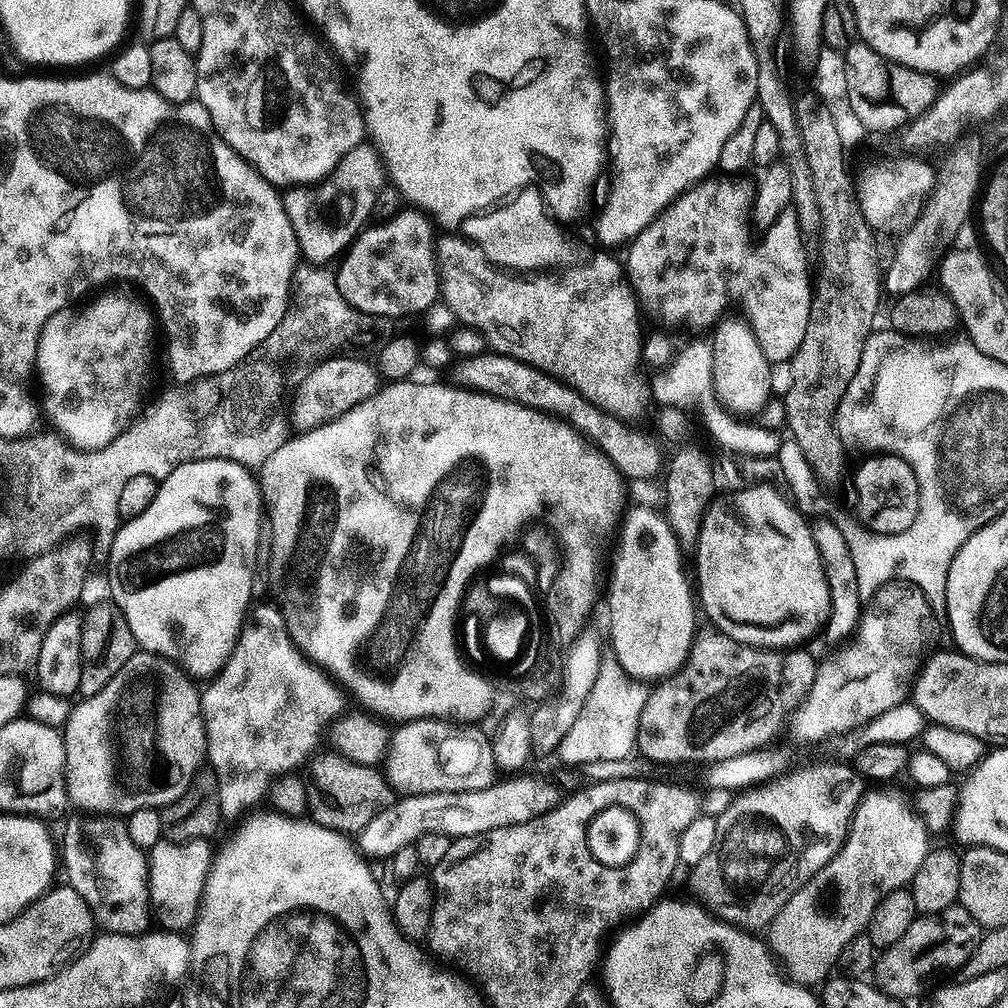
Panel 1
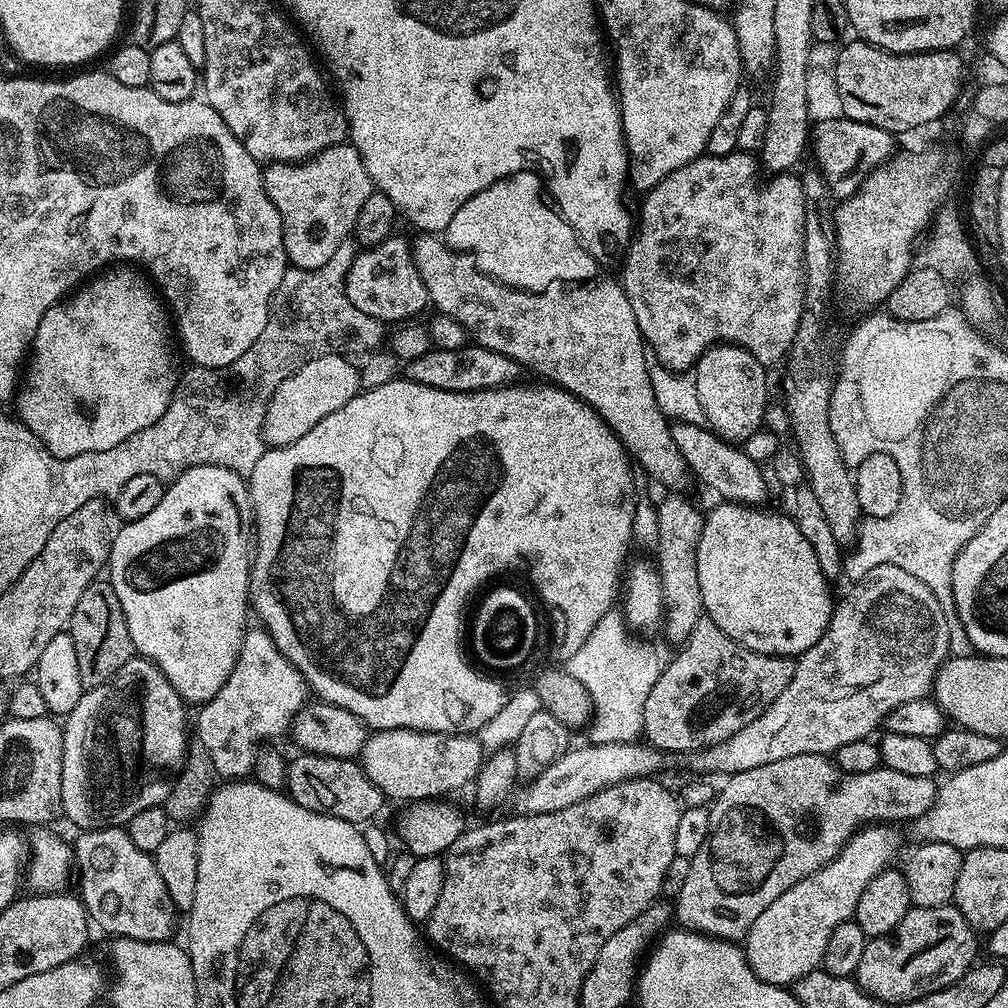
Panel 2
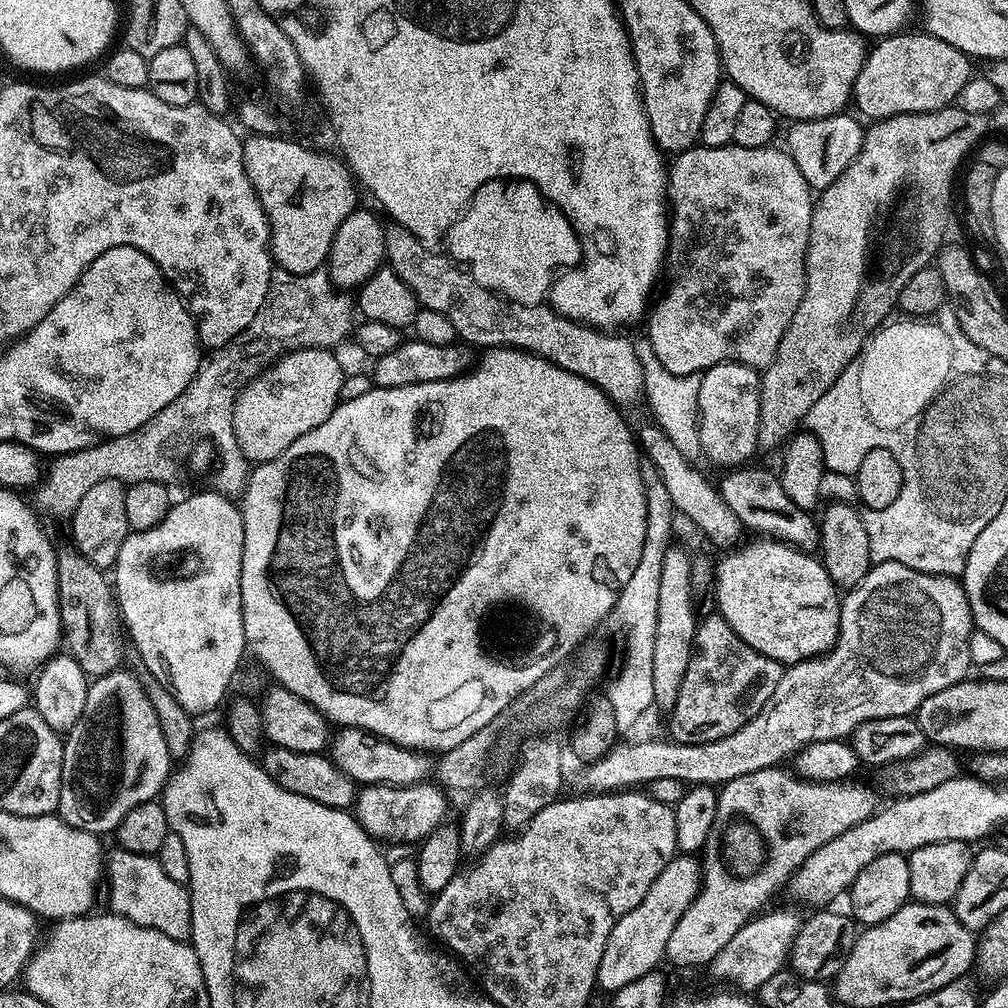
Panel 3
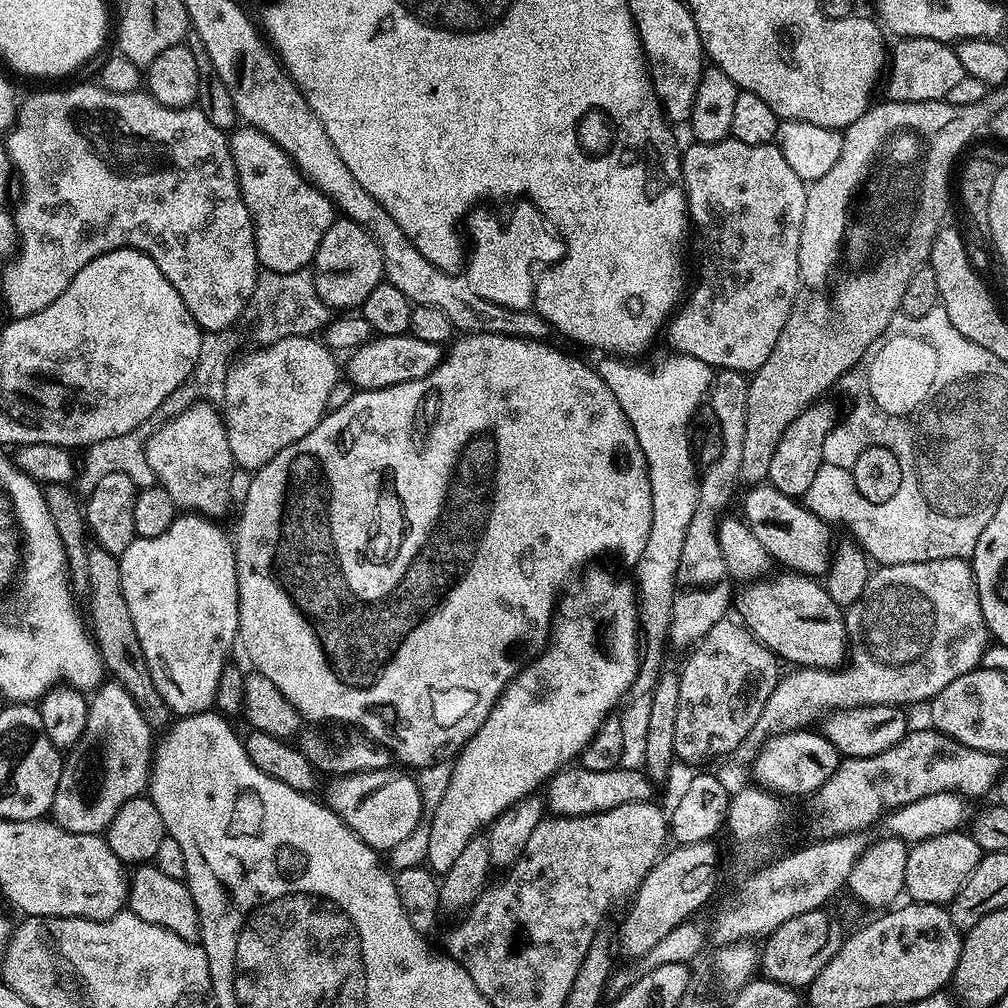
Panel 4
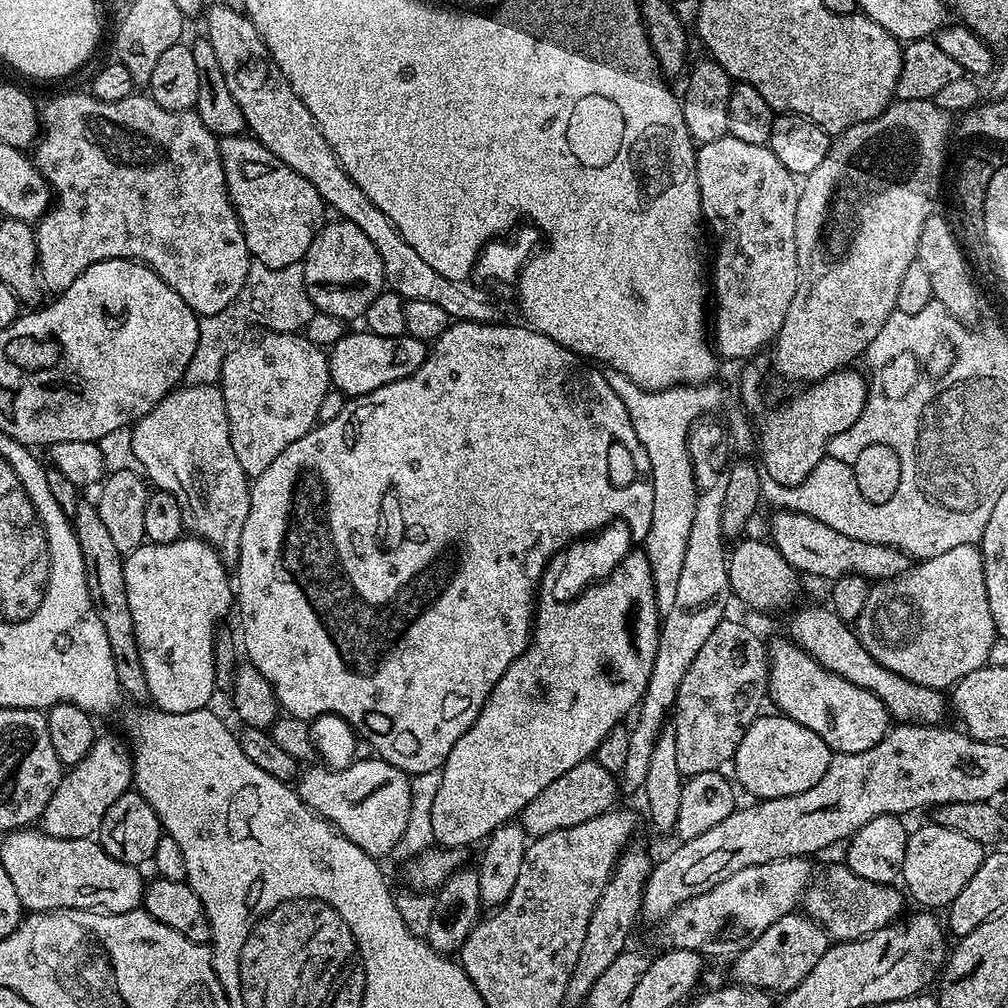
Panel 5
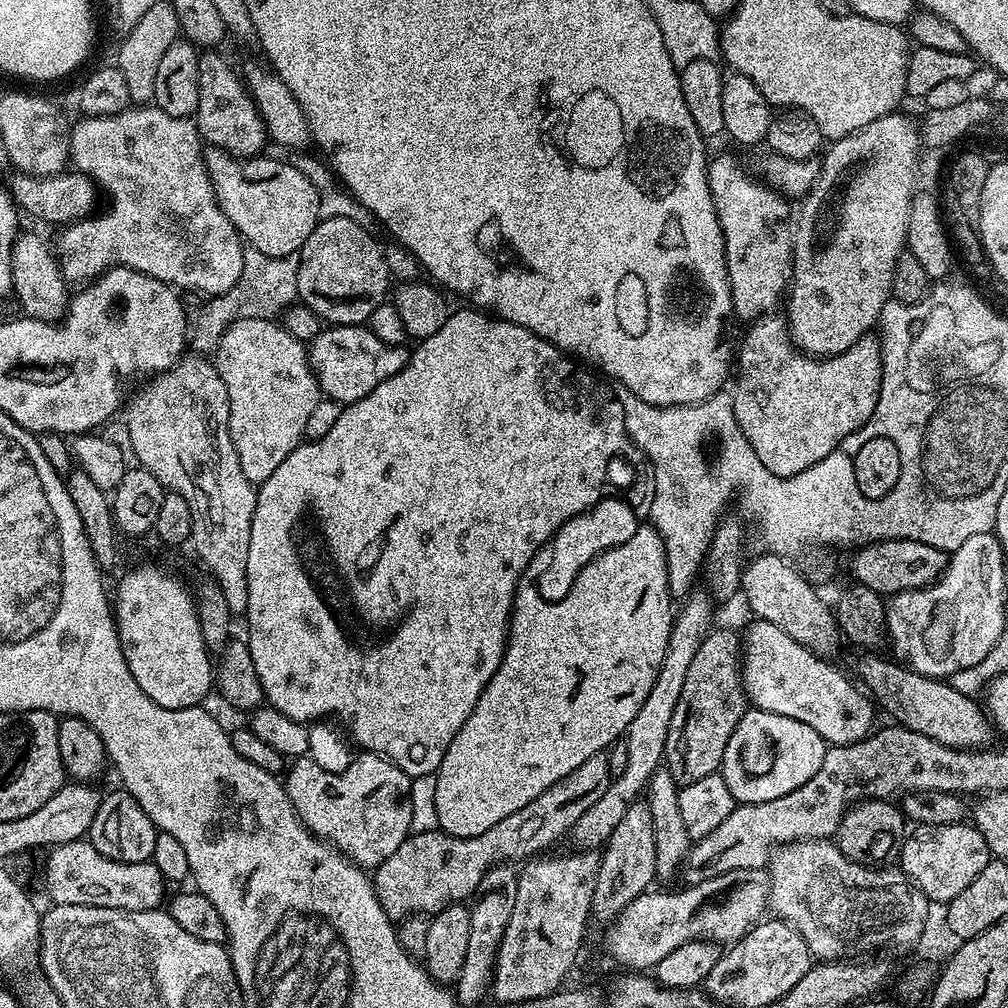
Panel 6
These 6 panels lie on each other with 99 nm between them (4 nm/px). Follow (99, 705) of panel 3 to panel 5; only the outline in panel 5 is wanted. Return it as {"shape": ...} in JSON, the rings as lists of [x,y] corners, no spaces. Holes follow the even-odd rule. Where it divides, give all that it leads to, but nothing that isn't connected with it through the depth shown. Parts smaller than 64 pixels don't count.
{"shape":[[[97,735],[86,758],[61,775],[38,821],[39,831],[43,835],[63,840],[87,840],[99,833],[106,810],[110,810],[110,806],[114,806],[114,802],[118,802],[118,798],[133,787],[132,757],[125,741],[121,737],[120,740],[116,736]]]}

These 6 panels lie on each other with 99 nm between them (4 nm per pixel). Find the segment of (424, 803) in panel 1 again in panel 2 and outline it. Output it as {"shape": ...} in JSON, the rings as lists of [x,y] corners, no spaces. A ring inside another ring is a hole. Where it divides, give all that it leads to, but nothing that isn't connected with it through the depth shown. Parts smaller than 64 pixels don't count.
{"shape":[[[588,742],[585,748],[569,747],[567,752],[562,753],[550,766],[546,766],[546,770],[542,770],[540,777],[531,781],[531,784],[527,787],[529,788],[528,800],[532,803],[531,811],[550,814],[554,810],[566,810],[566,806],[574,806],[576,802],[582,802],[583,799],[590,798],[591,795],[598,794],[604,788],[612,787],[623,780],[651,777],[656,774],[654,772],[658,771],[664,764],[665,753],[649,746],[647,743],[636,743],[640,742],[621,742],[619,744]]]}

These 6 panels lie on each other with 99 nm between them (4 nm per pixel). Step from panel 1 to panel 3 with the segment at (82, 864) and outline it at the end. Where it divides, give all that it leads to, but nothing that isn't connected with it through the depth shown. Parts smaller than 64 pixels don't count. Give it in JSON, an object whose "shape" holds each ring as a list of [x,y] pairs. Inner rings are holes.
{"shape":[[[119,846],[106,856],[106,888],[108,884],[108,904],[111,915],[121,916],[138,926],[158,930],[166,938],[192,939],[192,897],[185,885],[174,882],[162,870],[155,856],[134,854]]]}

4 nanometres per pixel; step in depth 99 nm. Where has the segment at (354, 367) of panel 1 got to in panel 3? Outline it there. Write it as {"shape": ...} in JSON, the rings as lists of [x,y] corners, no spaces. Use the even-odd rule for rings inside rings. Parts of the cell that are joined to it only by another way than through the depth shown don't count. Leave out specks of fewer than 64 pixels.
{"shape":[[[300,348],[296,352],[288,352],[277,359],[268,371],[257,380],[252,380],[240,392],[234,408],[234,432],[236,441],[246,459],[256,464],[264,464],[267,460],[278,458],[282,450],[294,446],[302,434],[310,434],[314,426],[322,426],[330,414],[334,414],[336,405],[341,403],[340,391],[346,375],[346,369],[340,365],[335,351],[326,348]]]}

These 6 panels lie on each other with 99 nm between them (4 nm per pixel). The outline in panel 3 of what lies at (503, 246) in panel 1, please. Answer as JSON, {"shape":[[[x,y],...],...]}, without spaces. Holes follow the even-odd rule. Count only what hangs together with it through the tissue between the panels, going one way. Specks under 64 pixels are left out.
{"shape":[[[501,178],[484,183],[472,196],[463,215],[451,224],[444,239],[447,253],[455,261],[468,262],[468,271],[483,288],[502,293],[522,305],[543,303],[561,270],[570,270],[583,261],[576,229],[561,210],[549,201],[531,181]]]}

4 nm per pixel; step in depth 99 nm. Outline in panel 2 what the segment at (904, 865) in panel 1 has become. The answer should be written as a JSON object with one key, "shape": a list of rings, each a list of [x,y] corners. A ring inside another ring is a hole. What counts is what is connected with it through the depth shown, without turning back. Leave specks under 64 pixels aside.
{"shape":[[[868,826],[857,832],[831,862],[814,874],[802,878],[802,882],[790,886],[790,890],[786,890],[782,898],[770,902],[770,906],[766,906],[766,910],[762,910],[758,918],[754,918],[754,926],[750,926],[747,936],[742,941],[742,947],[748,965],[759,980],[764,980],[767,984],[791,986],[798,978],[817,971],[823,965],[826,942],[829,941],[830,934],[839,924],[855,917],[862,890],[879,872],[889,867],[888,855],[891,854],[892,848],[888,845],[887,834],[880,828],[883,827]]]}

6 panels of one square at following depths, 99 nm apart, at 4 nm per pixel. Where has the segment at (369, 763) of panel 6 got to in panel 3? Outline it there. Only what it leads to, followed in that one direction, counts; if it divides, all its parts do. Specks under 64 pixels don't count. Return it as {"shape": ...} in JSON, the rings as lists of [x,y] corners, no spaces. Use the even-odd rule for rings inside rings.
{"shape":[[[423,782],[406,787],[369,784],[361,787],[354,805],[354,815],[365,832],[377,842],[383,842],[388,846],[419,845],[445,823],[444,815],[448,812],[448,800],[443,796],[445,793],[435,783],[433,784]]]}

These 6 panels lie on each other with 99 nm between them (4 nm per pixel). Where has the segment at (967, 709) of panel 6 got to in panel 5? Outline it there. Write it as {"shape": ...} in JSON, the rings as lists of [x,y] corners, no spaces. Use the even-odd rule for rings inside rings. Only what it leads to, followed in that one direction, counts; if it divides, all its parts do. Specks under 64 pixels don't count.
{"shape":[[[812,604],[809,608],[800,609],[788,624],[787,635],[793,644],[798,645],[807,656],[812,656],[823,668],[830,670],[834,674],[838,674],[842,678],[846,678],[854,686],[858,686],[862,690],[866,690],[870,694],[874,694],[886,706],[889,717],[893,721],[902,724],[930,724],[940,726],[945,723],[944,715],[949,715],[950,704],[946,699],[945,693],[939,688],[931,688],[930,686],[922,686],[921,684],[910,682],[901,676],[894,674],[883,668],[869,654],[867,647],[861,644],[860,639],[856,637],[855,631],[842,619],[837,612],[833,612],[831,607],[824,606],[819,608],[818,605]]]}

